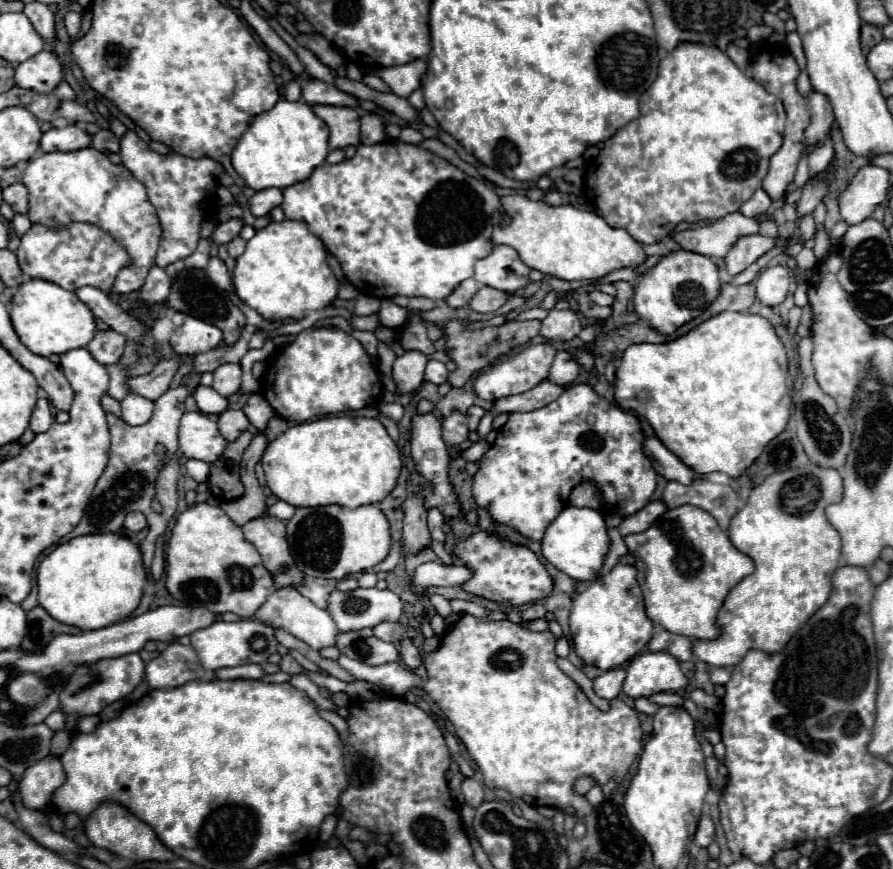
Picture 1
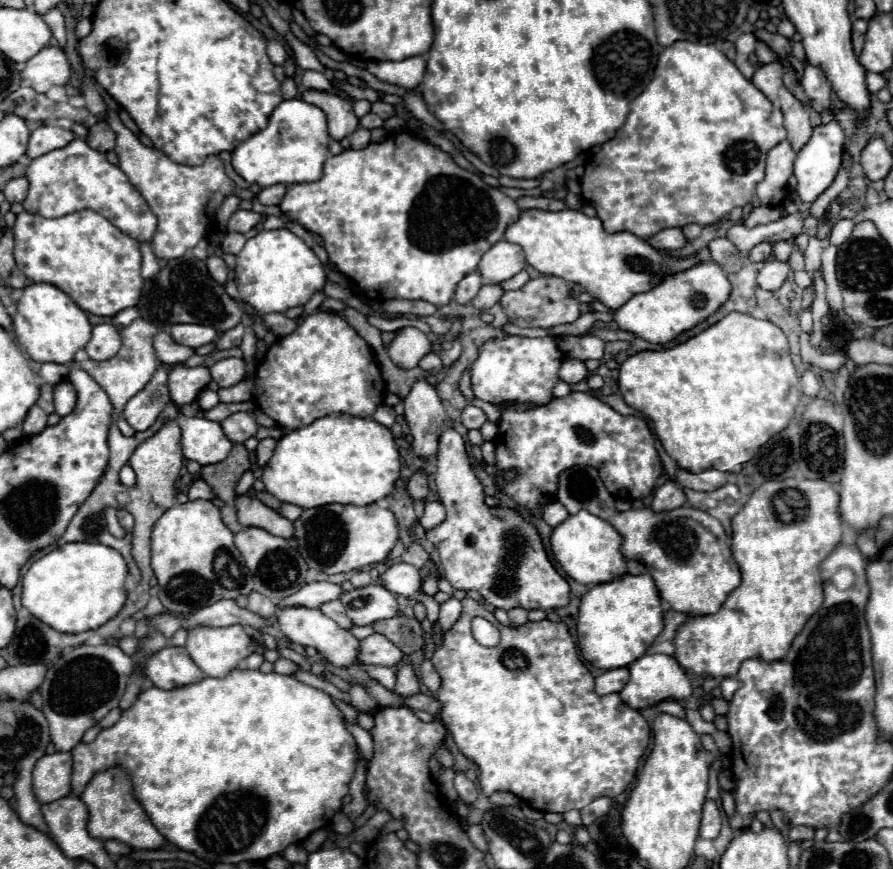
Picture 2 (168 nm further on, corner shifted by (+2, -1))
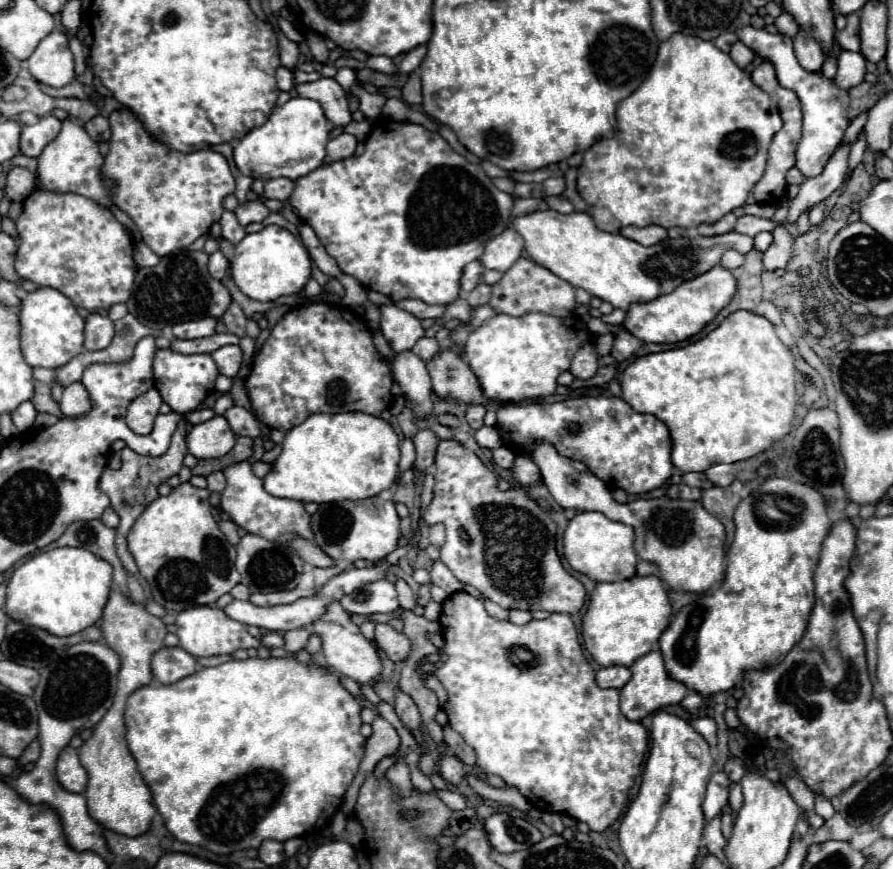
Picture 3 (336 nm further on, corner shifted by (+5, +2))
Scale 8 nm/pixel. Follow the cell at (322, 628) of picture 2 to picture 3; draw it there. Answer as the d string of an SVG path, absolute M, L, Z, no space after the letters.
M337 601L329 605L327 613L319 621L315 621L311 629L313 633L319 633L323 639L323 657L325 657L327 667L335 669L343 677L357 681L359 685L373 685L379 679L383 663L381 663L377 647L369 639L363 637L361 629L351 621L349 613L345 613L345 609L341 609Z

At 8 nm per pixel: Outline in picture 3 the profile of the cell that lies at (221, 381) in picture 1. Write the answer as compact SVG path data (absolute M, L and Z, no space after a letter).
M225 345L217 351L213 351L211 357L215 359L221 375L235 377L239 367L241 367L241 361L243 361L243 351L241 351L239 345Z

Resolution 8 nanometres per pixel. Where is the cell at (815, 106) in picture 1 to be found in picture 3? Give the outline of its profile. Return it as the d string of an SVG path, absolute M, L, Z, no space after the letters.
M799 29L799 33L793 37L793 45L795 45L795 55L803 69L821 71L825 53L823 53L821 45L805 29Z

